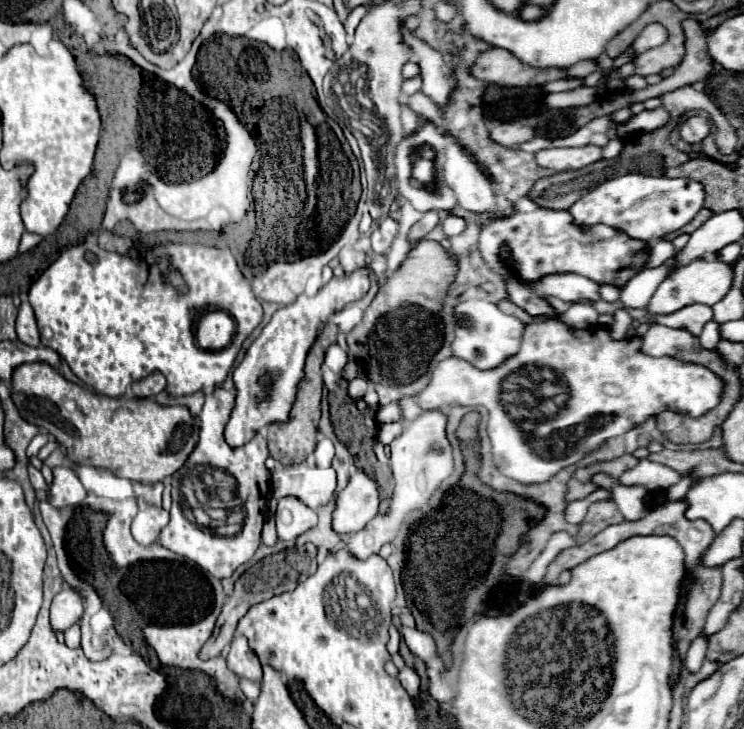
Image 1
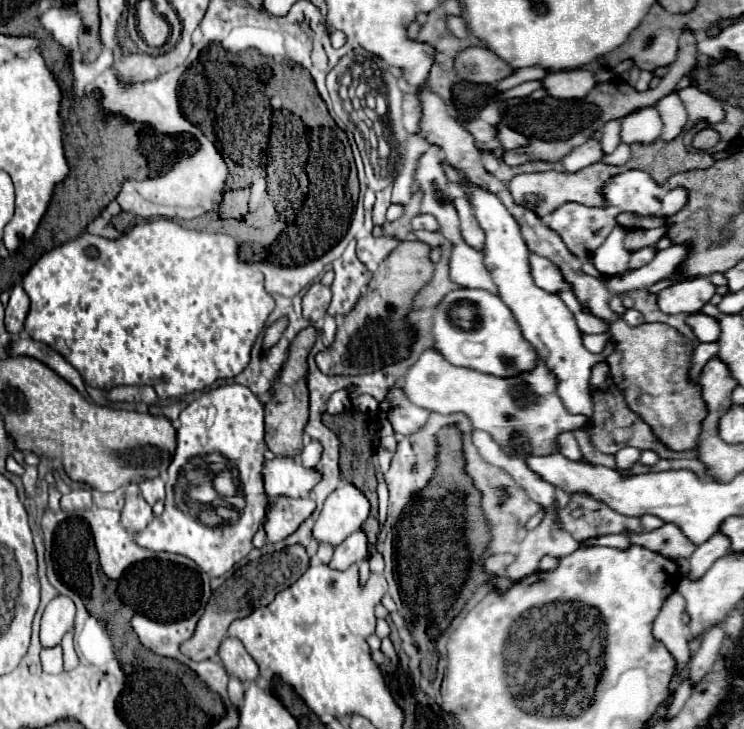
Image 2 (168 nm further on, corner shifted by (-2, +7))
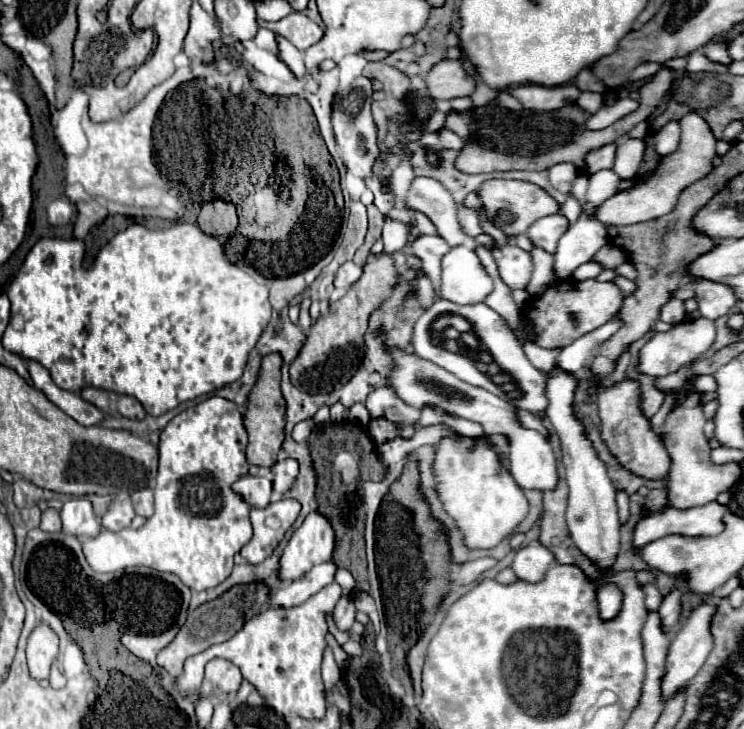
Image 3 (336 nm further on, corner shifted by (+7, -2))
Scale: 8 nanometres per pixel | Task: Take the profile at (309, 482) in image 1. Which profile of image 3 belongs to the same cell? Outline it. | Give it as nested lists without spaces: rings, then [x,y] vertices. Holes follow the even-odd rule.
[[[241,476],[235,484],[231,484],[235,494],[239,494],[251,508],[263,508],[271,500],[271,480],[261,476]]]

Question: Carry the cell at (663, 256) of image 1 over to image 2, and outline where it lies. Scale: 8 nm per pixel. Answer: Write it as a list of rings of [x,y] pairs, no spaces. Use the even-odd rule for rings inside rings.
[[[644,247],[644,249],[632,253],[628,265],[630,265],[630,269],[640,269],[640,267],[648,265],[654,257],[656,257],[656,247]]]

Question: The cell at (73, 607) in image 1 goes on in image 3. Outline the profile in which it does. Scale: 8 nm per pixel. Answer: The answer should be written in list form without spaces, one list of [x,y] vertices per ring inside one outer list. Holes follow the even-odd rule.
[[[39,624],[31,632],[27,642],[27,666],[31,678],[35,678],[37,682],[49,678],[49,668],[57,658],[57,648],[59,638],[47,624]]]

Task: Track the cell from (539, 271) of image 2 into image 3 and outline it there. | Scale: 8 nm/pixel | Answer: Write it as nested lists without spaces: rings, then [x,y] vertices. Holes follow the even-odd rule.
[[[501,244],[495,246],[495,250],[491,250],[495,262],[497,262],[497,270],[501,280],[511,288],[513,300],[519,308],[525,308],[531,300],[529,292],[527,292],[527,284],[533,272],[533,260],[531,254],[521,250],[515,244]]]

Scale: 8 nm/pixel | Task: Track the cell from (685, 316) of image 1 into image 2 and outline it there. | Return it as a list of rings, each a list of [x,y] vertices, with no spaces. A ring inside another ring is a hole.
[[[696,311],[696,313],[690,313],[686,317],[686,325],[692,327],[694,335],[700,339],[700,341],[716,341],[718,339],[718,333],[716,331],[710,331],[710,323],[718,323],[714,317],[702,313],[702,311]]]

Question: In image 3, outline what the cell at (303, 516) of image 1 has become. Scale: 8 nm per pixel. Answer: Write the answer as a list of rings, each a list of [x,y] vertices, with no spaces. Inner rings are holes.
[[[283,498],[279,502],[271,502],[265,508],[253,508],[249,514],[253,526],[253,538],[241,548],[241,556],[247,564],[259,564],[279,544],[285,536],[287,528],[295,522],[301,506],[297,500]]]

